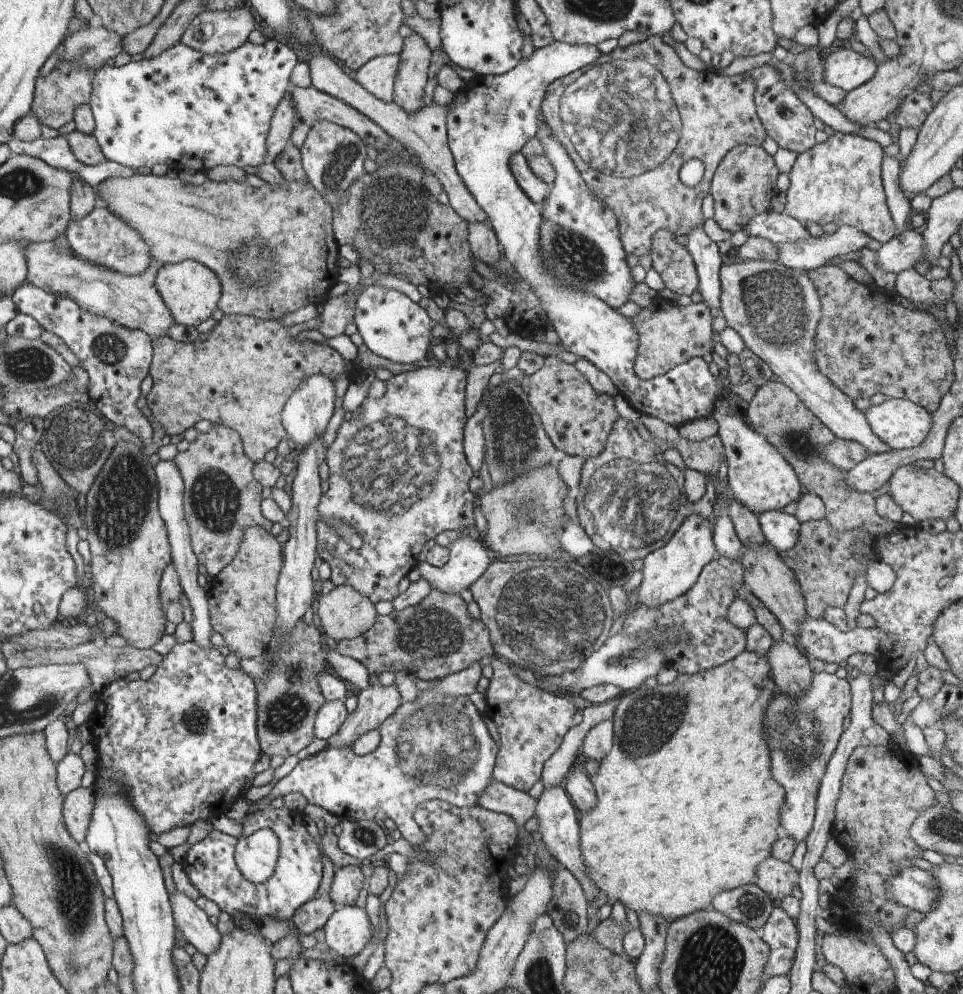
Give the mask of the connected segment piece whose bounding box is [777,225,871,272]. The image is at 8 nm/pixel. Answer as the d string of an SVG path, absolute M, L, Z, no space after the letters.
M842 225L834 234L810 237L802 242L777 246L779 262L786 267L807 272L826 264L834 256L860 250L870 242L870 237L859 228Z

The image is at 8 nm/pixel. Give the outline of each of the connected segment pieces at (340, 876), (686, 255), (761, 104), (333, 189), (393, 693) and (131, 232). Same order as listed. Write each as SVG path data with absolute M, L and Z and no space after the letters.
M354 865L335 869L335 878L329 892L334 904L344 904L344 906L355 904L366 880L360 869Z
M662 229L653 236L651 256L653 267L660 274L665 287L677 295L690 296L696 292L699 280L695 262L685 246L680 245L676 235Z
M773 62L750 72L757 84L755 92L757 115L765 125L768 136L776 141L780 149L798 154L810 150L816 144L814 135L817 130L810 109L783 83Z
M330 119L314 123L301 148L301 161L309 184L335 209L346 202L351 185L364 176L364 160L366 146L357 133L347 126L338 126Z
M393 684L390 686L374 685L367 689L357 691L357 708L347 715L336 734L327 740L327 747L333 749L350 749L367 732L379 729L389 716L392 716L397 708L401 706L401 694Z
M97 203L84 218L68 222L68 230L65 234L73 252L78 256L86 261L98 262L125 275L137 275L154 263L149 245L141 237L141 233L100 203Z

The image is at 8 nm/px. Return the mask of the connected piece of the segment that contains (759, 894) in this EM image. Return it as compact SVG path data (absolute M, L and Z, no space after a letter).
M748 883L746 886L721 892L711 903L711 908L724 913L730 920L750 925L750 928L765 926L772 914L774 904L758 885Z

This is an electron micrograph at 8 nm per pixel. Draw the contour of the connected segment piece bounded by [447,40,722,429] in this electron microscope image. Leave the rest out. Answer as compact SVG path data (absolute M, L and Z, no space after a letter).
M554 40L546 46L535 48L530 56L520 59L520 62L507 73L477 75L474 79L468 81L458 94L454 94L454 104L447 112L447 139L458 174L466 183L477 203L488 215L488 222L496 233L504 256L508 257L510 262L518 269L518 274L523 276L524 282L541 296L549 312L548 324L554 326L560 337L561 346L566 351L589 360L596 368L607 374L616 386L617 392L638 412L660 418L666 424L678 429L687 422L712 417L714 404L722 394L722 388L718 386L716 378L710 374L706 360L702 357L694 357L674 367L665 375L650 380L639 377L636 373L636 358L640 336L638 329L635 327L635 322L632 318L618 313L605 301L580 290L580 286L558 283L549 273L550 268L543 264L541 251L539 250L541 247L541 224L544 222L543 210L518 184L518 180L510 168L513 155L520 153L529 140L538 140L538 131L541 130L541 124L546 124L542 104L545 103L549 84L573 73L578 68L584 68L584 66L592 64L601 56L602 53L596 45L573 45Z

